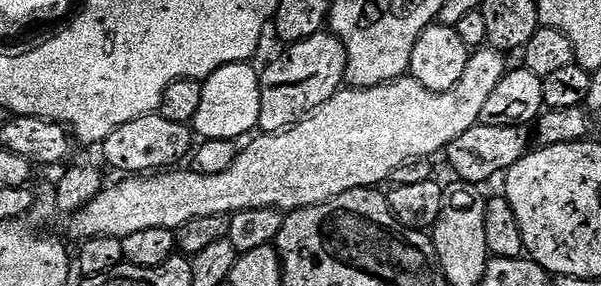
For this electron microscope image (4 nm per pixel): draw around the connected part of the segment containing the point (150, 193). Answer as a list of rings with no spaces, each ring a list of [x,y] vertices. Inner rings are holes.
[[[484,46],[472,55],[470,62],[467,64],[465,74],[461,78],[461,82],[457,82],[457,86],[448,92],[434,92],[433,90],[425,90],[425,86],[421,86],[421,82],[410,78],[400,78],[391,81],[390,84],[382,84],[381,86],[373,86],[372,88],[351,88],[350,90],[340,90],[333,98],[329,98],[329,102],[325,102],[314,114],[305,120],[299,121],[293,127],[288,128],[285,132],[277,132],[274,134],[259,134],[254,137],[248,148],[244,147],[240,151],[237,162],[229,170],[225,170],[225,174],[209,174],[203,176],[194,170],[188,172],[179,172],[183,170],[171,170],[166,174],[139,174],[134,178],[123,178],[120,184],[104,187],[101,194],[97,194],[97,198],[93,198],[93,202],[89,202],[79,212],[74,213],[70,217],[71,232],[78,238],[86,238],[88,236],[118,236],[120,238],[129,234],[137,234],[137,230],[157,230],[158,228],[170,228],[172,230],[180,228],[185,222],[196,220],[197,218],[205,218],[206,216],[227,216],[241,210],[253,210],[254,208],[277,208],[284,213],[293,212],[297,208],[308,208],[309,206],[317,206],[323,204],[327,200],[337,198],[341,194],[345,194],[354,188],[369,188],[372,186],[382,185],[382,180],[386,181],[392,176],[395,170],[403,167],[412,161],[424,158],[434,157],[434,152],[442,153],[448,144],[458,138],[461,134],[465,134],[465,130],[474,128],[479,123],[479,115],[481,109],[485,107],[485,102],[489,99],[489,94],[493,94],[493,90],[497,90],[497,82],[501,82],[501,78],[509,71],[508,57],[502,52],[496,52],[490,46]]]

